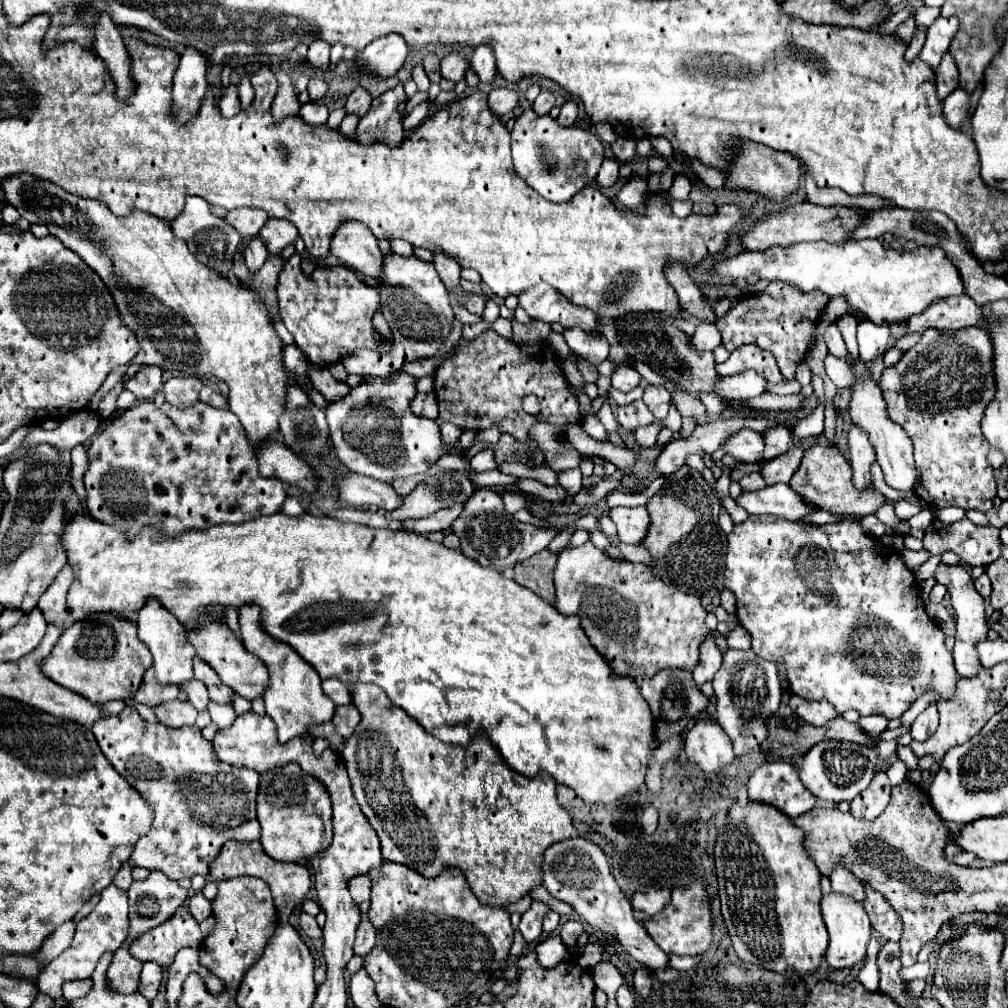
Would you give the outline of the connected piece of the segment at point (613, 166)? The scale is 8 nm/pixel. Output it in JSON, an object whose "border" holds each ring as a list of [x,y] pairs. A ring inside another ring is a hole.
{"border":[[[606,159],[606,161],[602,163],[598,175],[596,175],[598,187],[604,187],[604,189],[614,187],[616,181],[618,181],[618,167],[620,167],[620,165],[618,165],[614,159]]]}

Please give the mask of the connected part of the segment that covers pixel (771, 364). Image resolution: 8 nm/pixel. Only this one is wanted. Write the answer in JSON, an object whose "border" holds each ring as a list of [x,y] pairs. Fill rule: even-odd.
{"border":[[[742,345],[740,349],[736,349],[730,355],[728,361],[716,365],[716,371],[722,377],[726,377],[726,375],[738,375],[738,373],[744,373],[748,369],[754,369],[756,373],[760,373],[772,385],[784,381],[782,373],[778,371],[774,355],[770,355],[770,351],[760,349],[758,345]]]}

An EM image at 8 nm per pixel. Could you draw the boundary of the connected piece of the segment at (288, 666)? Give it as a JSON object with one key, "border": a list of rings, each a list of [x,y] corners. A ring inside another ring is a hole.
{"border":[[[244,605],[242,609],[238,609],[238,613],[240,613],[240,629],[242,629],[246,649],[252,655],[256,655],[270,673],[270,685],[264,693],[264,703],[266,703],[266,713],[278,727],[280,743],[286,743],[294,737],[306,737],[310,735],[308,727],[332,721],[336,713],[336,705],[322,691],[322,681],[314,671],[314,667],[310,667],[310,663],[306,663],[286,643],[278,643],[276,639],[272,639],[268,633],[262,631],[258,621],[260,609],[256,605]]]}

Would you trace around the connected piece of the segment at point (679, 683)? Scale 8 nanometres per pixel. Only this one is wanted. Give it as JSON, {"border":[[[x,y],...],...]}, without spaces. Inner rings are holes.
{"border":[[[662,669],[652,679],[644,679],[640,685],[640,693],[650,705],[654,717],[654,735],[658,743],[664,743],[674,735],[682,735],[688,721],[710,705],[710,699],[696,687],[692,673],[680,669]]]}

